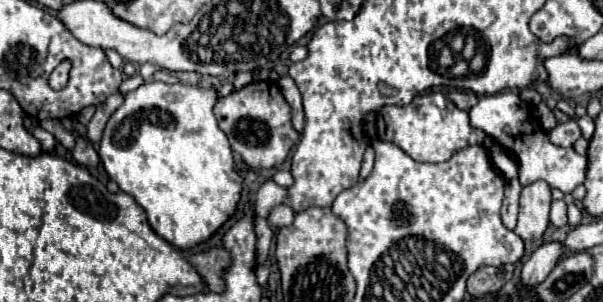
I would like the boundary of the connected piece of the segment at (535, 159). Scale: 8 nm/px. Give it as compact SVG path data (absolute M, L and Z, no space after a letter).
M499 92L483 96L477 102L477 106L469 110L469 116L471 126L483 130L505 150L513 152L519 164L519 180L523 186L537 180L545 180L551 188L559 188L561 192L573 192L579 184L583 184L587 172L587 158L577 154L573 148L561 148L551 144L547 134L533 126L527 104L515 92Z

